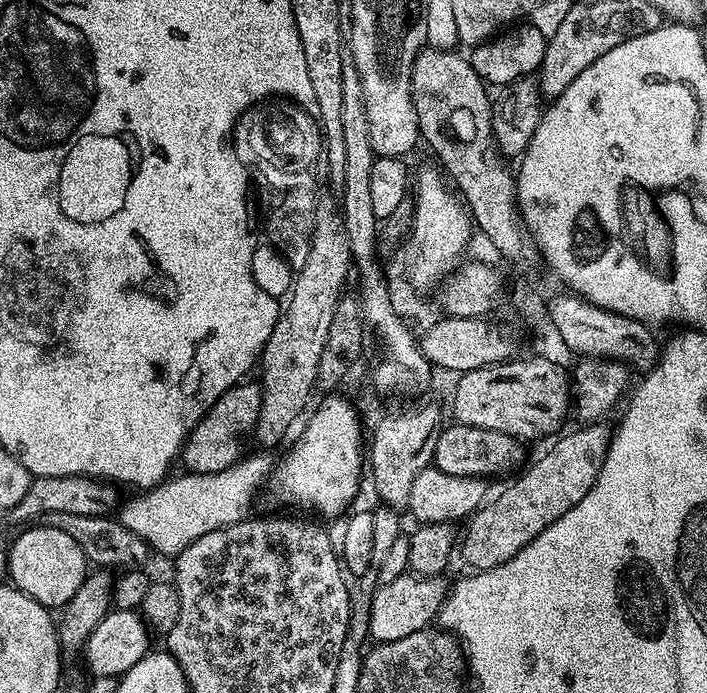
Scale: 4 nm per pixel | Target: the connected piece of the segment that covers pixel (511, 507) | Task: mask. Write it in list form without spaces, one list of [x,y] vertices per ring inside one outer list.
[[[588,422],[580,427],[584,428],[577,432],[565,431],[559,437],[561,440],[541,460],[534,461],[532,465],[529,463],[509,488],[502,489],[497,496],[495,493],[477,512],[472,513],[466,524],[468,529],[462,532],[464,560],[472,567],[469,569],[502,566],[502,562],[514,558],[518,550],[534,542],[542,530],[551,528],[558,518],[568,515],[598,483],[600,464],[604,461],[609,444],[613,443],[614,432],[604,422]]]

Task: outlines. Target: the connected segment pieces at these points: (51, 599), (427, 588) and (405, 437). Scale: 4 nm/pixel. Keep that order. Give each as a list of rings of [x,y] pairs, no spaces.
[[[28,526],[16,536],[16,541],[6,549],[8,557],[7,579],[13,588],[22,590],[34,602],[38,602],[49,610],[63,609],[65,604],[78,594],[78,586],[82,586],[84,577],[90,571],[90,564],[84,557],[82,547],[64,534],[61,530]]]
[[[405,574],[394,578],[394,582],[380,584],[372,592],[372,605],[368,619],[368,634],[376,644],[398,642],[406,634],[425,631],[437,617],[440,604],[446,595],[446,584],[440,576],[418,576]]]
[[[412,400],[393,412],[388,412],[370,432],[370,447],[366,464],[372,468],[372,484],[380,495],[379,503],[395,512],[403,513],[408,507],[410,489],[420,471],[432,464],[438,429],[441,427],[440,408],[432,400]]]

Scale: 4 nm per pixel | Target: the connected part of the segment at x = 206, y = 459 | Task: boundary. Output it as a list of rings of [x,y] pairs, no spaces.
[[[241,382],[226,390],[218,402],[203,418],[192,427],[184,440],[179,459],[184,460],[184,468],[194,475],[218,474],[228,467],[233,467],[242,457],[240,447],[244,444],[244,435],[255,433],[258,414],[262,406],[262,394],[259,383]]]

